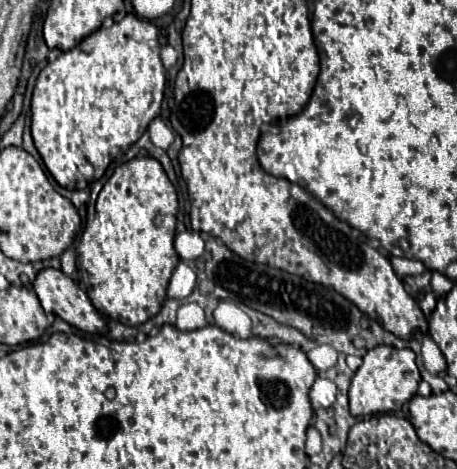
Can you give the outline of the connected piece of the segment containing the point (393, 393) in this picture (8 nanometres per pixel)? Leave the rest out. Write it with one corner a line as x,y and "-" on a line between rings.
376,346
368,350
362,360
364,362
356,370
348,390
350,414
364,416
364,414
392,412
416,396
420,384
420,370
416,366
416,354
410,348
398,350
394,346

